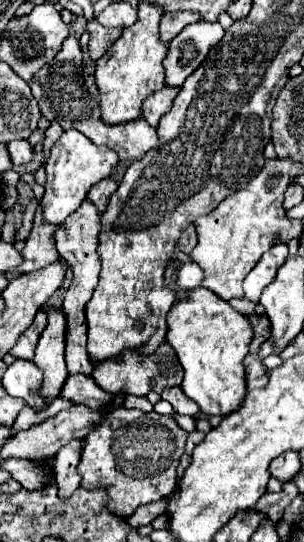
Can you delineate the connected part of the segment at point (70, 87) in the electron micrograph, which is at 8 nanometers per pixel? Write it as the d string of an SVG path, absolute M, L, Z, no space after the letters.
M72 34L64 40L62 50L54 56L52 64L46 64L44 68L40 68L40 72L34 74L34 78L28 82L40 110L42 116L48 122L58 122L62 126L62 130L78 130L82 132L86 138L90 138L94 144L104 144L108 148L114 148L120 156L120 160L136 160L142 158L150 148L154 148L158 144L158 134L152 126L148 126L148 122L144 122L144 118L138 120L130 120L124 124L106 124L100 118L100 106L98 100L90 96L88 88L84 86L84 72L82 72L84 64L82 64L82 50L78 44L78 38Z

